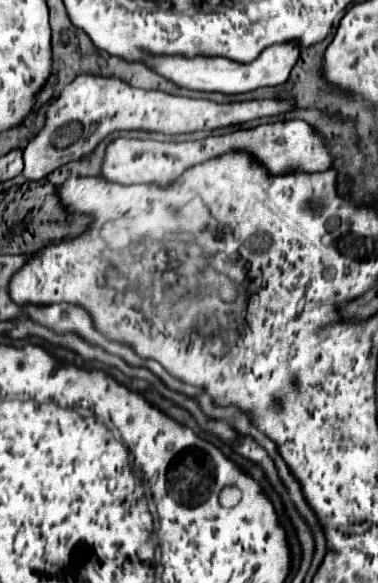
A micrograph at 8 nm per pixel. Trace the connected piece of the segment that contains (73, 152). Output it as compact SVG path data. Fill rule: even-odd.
M79 76L71 82L71 86L65 86L65 94L49 108L47 112L47 124L45 128L29 142L29 146L23 152L25 158L25 178L29 180L41 180L53 170L65 166L71 160L79 160L87 154L91 154L107 136L113 132L131 132L131 130L143 130L143 132L161 132L167 136L177 134L191 134L191 132L209 132L217 128L227 128L235 124L245 124L249 120L275 116L281 112L289 112L295 108L295 102L291 98L287 100L247 100L247 102L233 102L233 104L217 104L211 100L193 100L183 96L173 96L165 92L147 92L133 86L125 86L123 80L117 78L103 78L103 76Z

